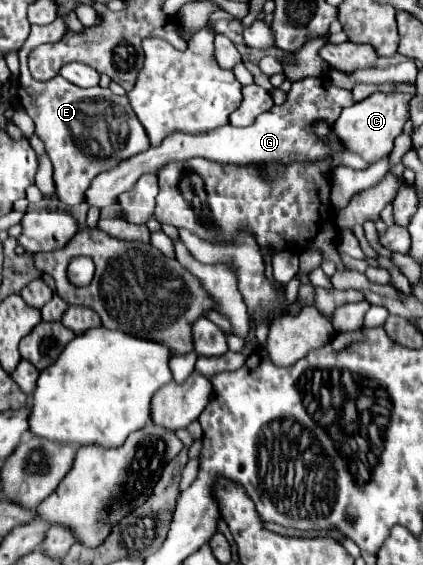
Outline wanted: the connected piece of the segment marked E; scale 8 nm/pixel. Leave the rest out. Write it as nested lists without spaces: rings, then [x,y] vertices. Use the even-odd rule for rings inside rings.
[[[62,17],[44,27],[32,25],[26,43],[18,51],[20,55],[18,97],[22,109],[32,117],[36,125],[36,135],[42,139],[46,155],[54,165],[54,187],[58,199],[66,205],[78,205],[82,203],[86,189],[90,187],[92,179],[98,173],[112,169],[114,165],[136,153],[142,153],[144,149],[150,147],[150,143],[148,135],[144,133],[144,127],[140,127],[140,121],[130,107],[128,97],[118,97],[110,89],[102,87],[82,89],[72,85],[64,77],[54,77],[50,81],[36,81],[30,75],[26,63],[28,53],[40,43],[50,43],[52,37],[64,37],[66,29],[68,27]],[[82,147],[98,147],[98,157],[92,155],[90,151],[84,153]]]

